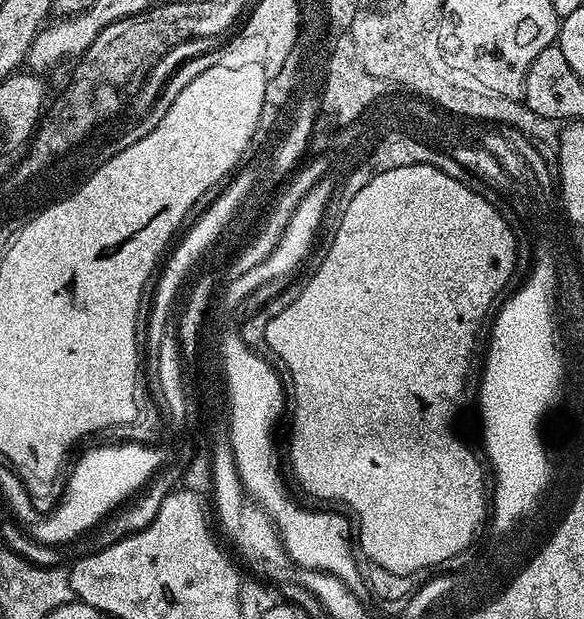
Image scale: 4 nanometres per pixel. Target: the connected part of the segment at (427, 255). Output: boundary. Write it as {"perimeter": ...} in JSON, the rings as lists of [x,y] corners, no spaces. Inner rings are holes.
{"perimeter":[[[412,165],[411,167],[395,167],[391,171],[383,171],[377,173],[375,179],[371,179],[371,183],[367,183],[363,187],[363,191],[359,191],[359,195],[355,195],[355,199],[349,201],[349,205],[345,208],[345,214],[341,216],[341,222],[335,227],[333,234],[333,242],[327,251],[327,255],[316,266],[317,270],[313,273],[313,278],[304,286],[300,286],[299,292],[293,301],[283,307],[283,311],[272,314],[268,318],[269,322],[265,325],[265,341],[269,344],[269,349],[282,361],[284,372],[291,375],[291,409],[293,405],[293,434],[289,437],[289,465],[293,468],[293,473],[297,476],[297,481],[310,493],[313,497],[318,497],[321,501],[342,501],[349,509],[357,512],[357,521],[355,517],[355,525],[361,528],[361,545],[359,541],[359,549],[364,556],[369,557],[375,563],[379,563],[379,567],[383,567],[387,571],[391,571],[395,575],[407,575],[411,571],[419,571],[420,569],[432,570],[441,563],[442,557],[449,557],[450,551],[456,551],[459,543],[463,543],[470,533],[475,532],[482,522],[485,507],[481,504],[481,500],[487,496],[485,489],[485,477],[487,481],[487,473],[481,470],[481,465],[477,462],[477,457],[471,450],[465,446],[463,438],[457,434],[457,416],[461,413],[461,408],[465,405],[465,380],[469,377],[469,360],[473,357],[473,348],[477,345],[477,332],[481,329],[481,324],[485,321],[485,316],[494,308],[493,300],[500,295],[505,289],[505,284],[513,277],[513,268],[519,262],[519,254],[517,252],[517,240],[511,231],[506,214],[500,208],[496,209],[491,202],[485,197],[480,197],[477,189],[468,189],[463,187],[463,183],[455,183],[455,179],[451,179],[451,175],[443,175],[443,171],[439,171],[430,165]]]}

